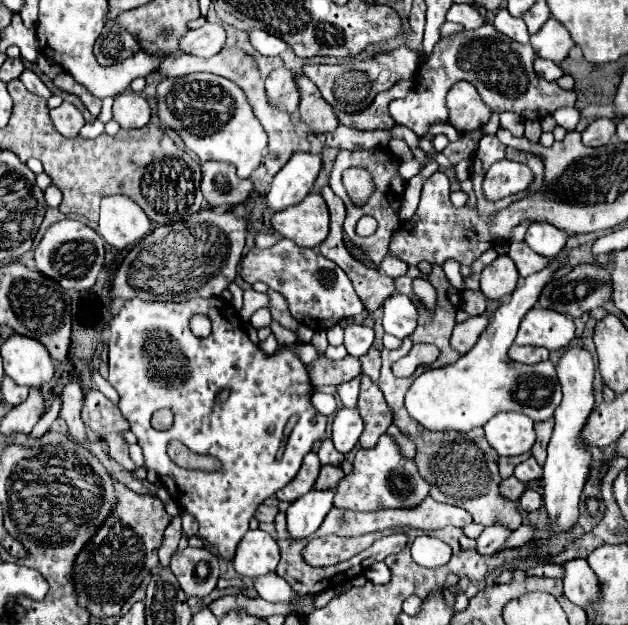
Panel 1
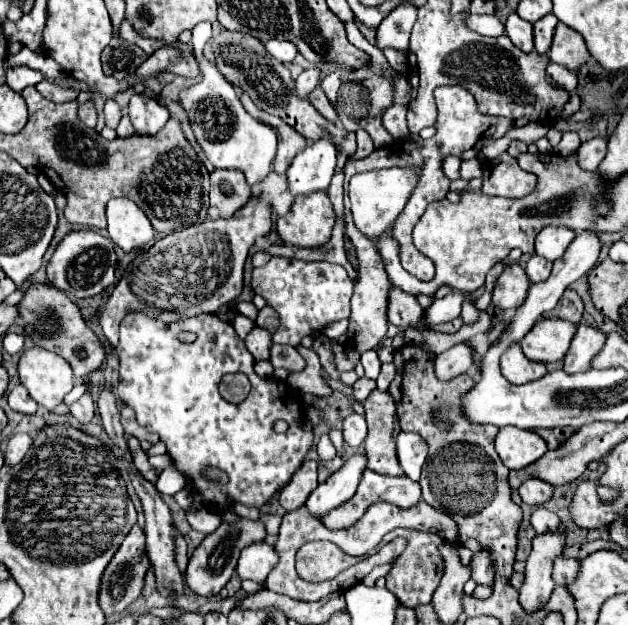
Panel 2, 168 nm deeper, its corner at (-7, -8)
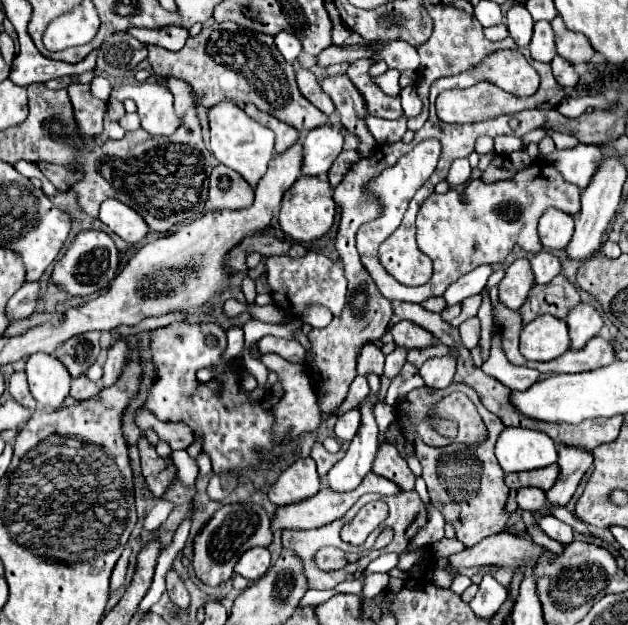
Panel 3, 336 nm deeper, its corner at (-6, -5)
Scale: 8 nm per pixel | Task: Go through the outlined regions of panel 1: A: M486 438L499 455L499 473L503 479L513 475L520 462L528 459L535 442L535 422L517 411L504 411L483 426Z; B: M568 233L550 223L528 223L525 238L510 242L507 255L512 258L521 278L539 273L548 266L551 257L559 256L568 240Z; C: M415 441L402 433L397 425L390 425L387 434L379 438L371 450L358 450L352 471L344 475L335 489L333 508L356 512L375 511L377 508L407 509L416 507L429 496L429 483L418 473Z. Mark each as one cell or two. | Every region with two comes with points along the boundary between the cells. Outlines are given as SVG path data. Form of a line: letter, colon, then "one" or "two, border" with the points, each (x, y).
A: two, border (529, 452), (512, 457), (499, 456)
B: two, border (523, 239), (533, 250), (549, 259)
C: two, border (387, 433), (394, 441), (399, 452), (406, 458), (414, 460)

